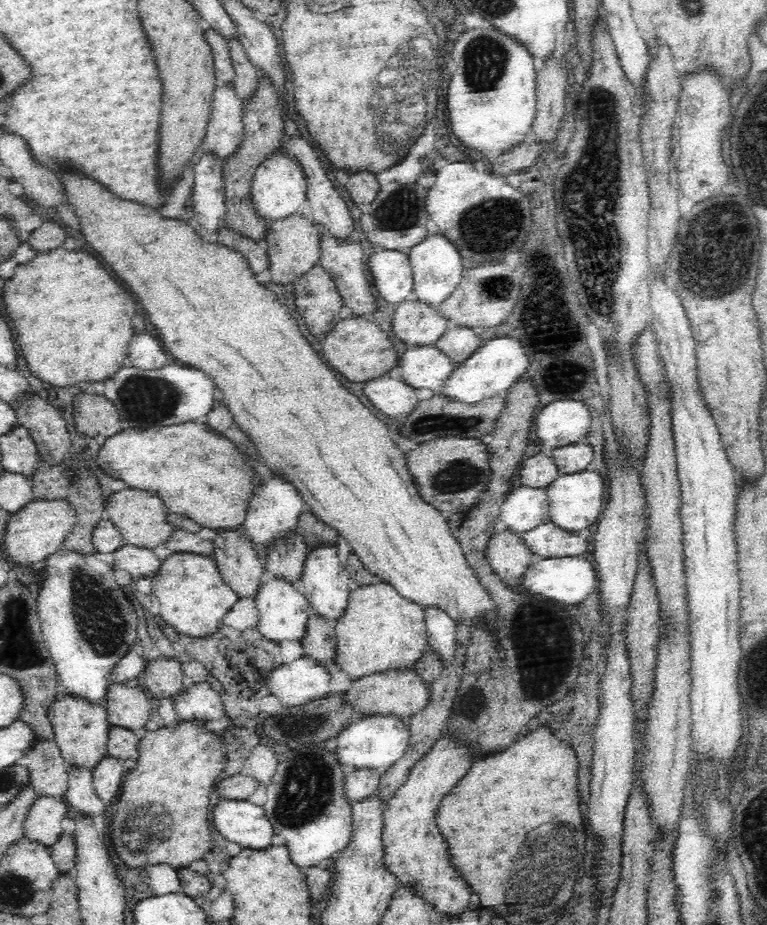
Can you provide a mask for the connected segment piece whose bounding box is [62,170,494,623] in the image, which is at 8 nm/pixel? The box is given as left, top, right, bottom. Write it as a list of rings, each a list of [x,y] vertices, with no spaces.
[[[64,170],[62,180],[64,180],[64,188],[66,188],[66,198],[74,206],[74,212],[76,212],[76,216],[80,220],[80,226],[82,226],[82,232],[87,243],[104,258],[104,262],[110,266],[110,270],[114,270],[116,276],[120,280],[124,280],[126,286],[134,292],[134,296],[140,300],[140,304],[146,310],[146,314],[148,314],[148,318],[152,322],[151,325],[155,328],[155,332],[158,333],[158,338],[160,338],[165,351],[170,352],[178,362],[182,362],[182,364],[186,364],[192,369],[200,370],[208,378],[212,379],[219,399],[227,406],[237,425],[256,445],[258,454],[268,469],[280,472],[280,475],[284,475],[284,478],[292,481],[300,491],[304,502],[309,506],[309,510],[328,526],[335,528],[347,540],[351,552],[363,562],[363,565],[372,574],[394,586],[408,600],[417,602],[423,607],[426,604],[439,606],[457,623],[458,618],[468,618],[468,621],[471,621],[472,618],[485,617],[491,621],[494,607],[490,593],[484,588],[483,583],[479,581],[475,570],[468,564],[456,531],[448,524],[447,518],[442,511],[439,511],[434,504],[430,504],[430,502],[426,502],[422,498],[415,479],[410,475],[407,455],[402,454],[396,446],[396,442],[388,436],[388,427],[380,424],[376,413],[373,414],[372,410],[368,410],[354,394],[350,394],[338,382],[336,374],[328,366],[322,364],[318,352],[314,352],[314,348],[300,334],[300,330],[296,326],[296,320],[292,320],[290,310],[278,303],[274,291],[270,292],[268,288],[262,286],[262,283],[256,281],[248,259],[243,254],[223,244],[205,242],[196,234],[193,227],[188,225],[187,221],[164,218],[164,216],[160,216],[158,210],[154,210],[150,206],[130,202],[130,200],[122,200],[122,198],[110,194],[100,182],[94,182],[92,178],[86,178],[80,172]]]

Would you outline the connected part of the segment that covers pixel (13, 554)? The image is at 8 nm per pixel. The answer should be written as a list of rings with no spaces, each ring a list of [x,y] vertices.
[[[66,498],[34,499],[12,514],[4,533],[4,550],[12,562],[29,566],[48,558],[63,547],[76,526],[76,511]]]

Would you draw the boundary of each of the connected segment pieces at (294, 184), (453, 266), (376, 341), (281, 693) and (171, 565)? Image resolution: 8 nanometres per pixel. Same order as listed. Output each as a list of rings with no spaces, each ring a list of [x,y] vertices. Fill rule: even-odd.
[[[278,148],[260,163],[252,179],[251,193],[256,210],[264,218],[272,221],[276,218],[286,218],[296,212],[308,216],[312,213],[307,195],[307,174],[304,172],[303,163],[299,162],[295,154],[284,148]]]
[[[426,234],[420,242],[412,246],[409,259],[413,270],[413,297],[422,302],[438,306],[448,298],[449,294],[460,284],[463,269],[467,267],[458,248],[446,234]]]
[[[355,312],[340,319],[320,340],[320,344],[322,344],[323,358],[328,365],[351,382],[366,382],[368,379],[376,378],[377,375],[394,373],[398,370],[399,359],[396,348],[388,338],[388,334],[384,333],[380,326],[372,324],[364,316]]]
[[[302,656],[290,664],[277,666],[268,675],[269,694],[277,696],[285,707],[295,707],[330,693],[330,672],[315,658]]]
[[[172,553],[162,561],[156,576],[151,577],[153,594],[160,601],[160,614],[158,620],[171,624],[178,632],[202,640],[214,634],[223,624],[224,616],[232,610],[239,596],[231,589],[221,577],[217,562],[213,556],[194,553]]]

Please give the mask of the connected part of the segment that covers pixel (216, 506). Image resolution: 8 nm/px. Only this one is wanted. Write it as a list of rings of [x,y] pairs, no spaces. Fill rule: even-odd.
[[[204,421],[184,422],[174,426],[152,425],[146,430],[126,428],[106,437],[94,459],[100,468],[114,479],[120,479],[130,488],[155,490],[163,498],[168,512],[187,516],[213,530],[232,530],[240,527],[248,510],[248,498],[256,486],[256,476],[246,465],[244,454],[221,433],[211,429]]]

